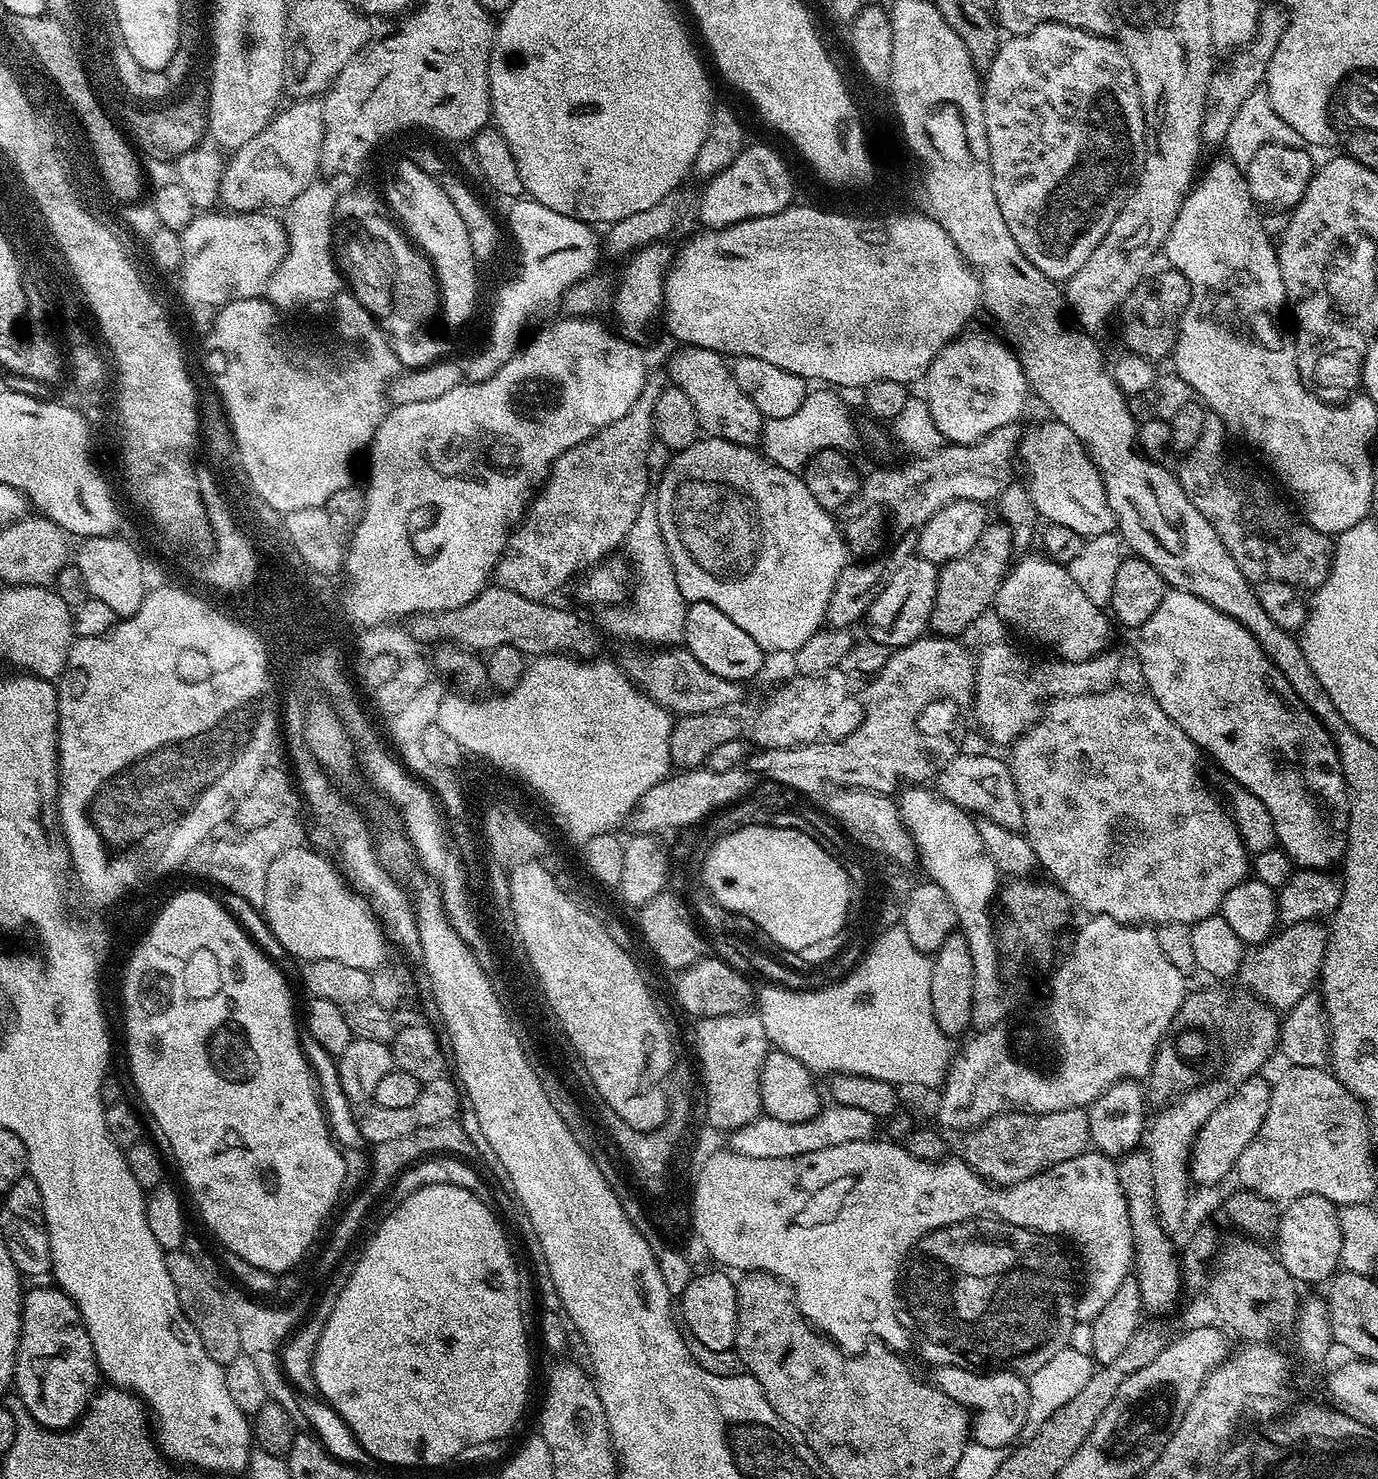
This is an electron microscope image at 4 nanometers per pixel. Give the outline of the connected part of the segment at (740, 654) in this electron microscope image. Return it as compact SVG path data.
M694 600L688 604L682 644L698 662L702 662L702 666L706 666L706 670L710 670L710 674L718 674L718 678L749 682L764 668L764 648L758 646L742 626L730 622L718 606L710 606L710 602Z

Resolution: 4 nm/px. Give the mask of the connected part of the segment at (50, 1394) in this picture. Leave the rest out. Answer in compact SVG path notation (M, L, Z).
M59 1286L32 1288L23 1293L20 1309L20 1345L16 1347L14 1392L22 1398L28 1412L42 1428L67 1430L80 1421L89 1402L98 1391L102 1373L96 1365L96 1355L90 1334L80 1319L78 1306Z

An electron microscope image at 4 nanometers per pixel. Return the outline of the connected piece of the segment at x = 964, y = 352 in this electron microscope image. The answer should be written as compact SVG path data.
M972 331L957 336L937 354L922 381L930 418L934 418L934 426L938 426L948 444L976 444L986 438L986 434L998 430L998 426L1017 423L1024 412L1028 396L1030 400L1028 379L1011 347L1003 339L995 340L984 332Z

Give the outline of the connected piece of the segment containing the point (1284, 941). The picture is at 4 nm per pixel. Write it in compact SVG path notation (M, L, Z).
M1320 920L1281 927L1266 943L1249 951L1241 962L1238 980L1277 1013L1286 1014L1317 987L1328 945L1328 928Z

